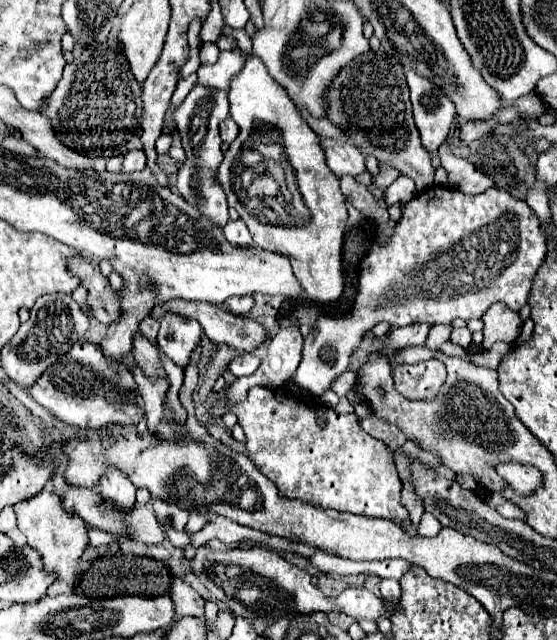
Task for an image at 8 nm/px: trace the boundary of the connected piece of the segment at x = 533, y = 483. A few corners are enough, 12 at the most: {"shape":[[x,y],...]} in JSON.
{"shape":[[500,464],[497,473],[517,492],[533,494],[541,472],[525,464]]}

